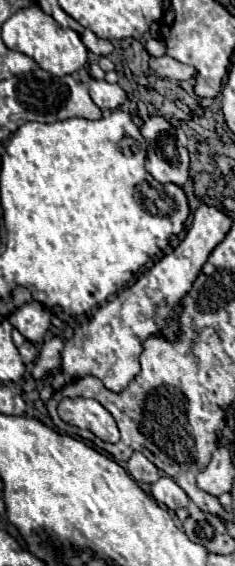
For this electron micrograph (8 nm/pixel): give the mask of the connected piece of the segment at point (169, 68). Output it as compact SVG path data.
M150 56L150 68L154 70L156 76L172 80L190 80L192 76L196 76L196 68L182 64L169 56L160 56L160 58Z

